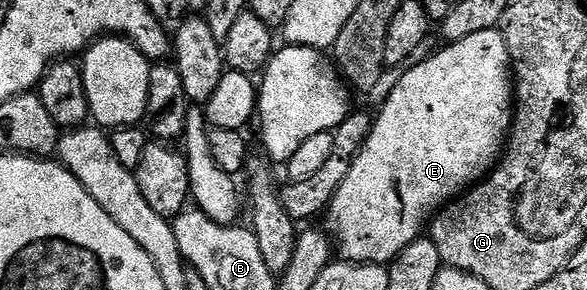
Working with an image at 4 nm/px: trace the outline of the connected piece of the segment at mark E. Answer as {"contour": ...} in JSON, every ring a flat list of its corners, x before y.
{"contour":[[492,29,473,33,455,43,447,43,444,48,444,51,429,56,424,63,419,63,416,67,408,66,402,72,404,75,396,81,391,96,383,103,383,112,379,116,377,114,374,116,369,137,364,141,359,154,351,162,349,173,345,177,345,181,341,181,341,189,337,189,335,199,331,202,329,231,333,236,333,243,338,254,340,251,343,254,340,256,348,263,387,265,398,259,416,239,424,234,429,220,436,212,446,207,456,197,462,196,468,189,476,186,496,166,497,160,504,154,505,144,508,142,509,132,513,126,513,72,511,61,507,58,507,42,503,40,502,30]]}

